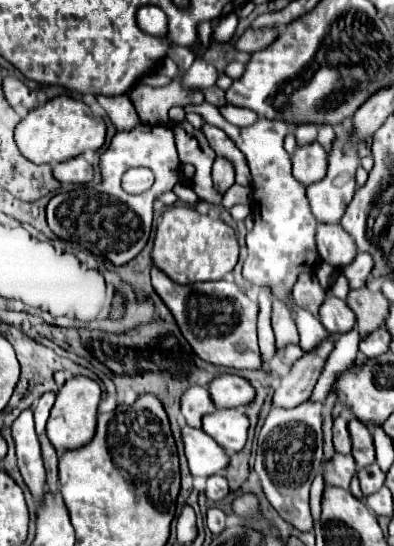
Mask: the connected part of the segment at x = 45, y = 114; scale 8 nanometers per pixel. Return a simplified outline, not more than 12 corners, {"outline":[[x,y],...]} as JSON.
{"outline":[[61,95],[30,111],[16,145],[56,165],[100,149],[106,123]]}

